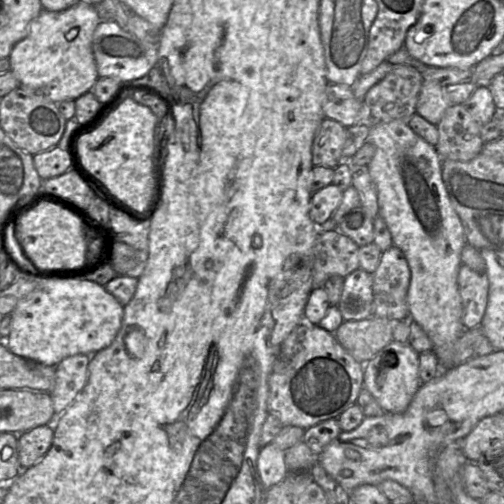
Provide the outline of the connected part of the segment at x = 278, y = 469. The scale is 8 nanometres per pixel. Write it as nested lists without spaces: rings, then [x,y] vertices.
[[[272,442],[261,448],[257,459],[257,469],[266,489],[281,482],[289,470],[285,463],[285,453]]]

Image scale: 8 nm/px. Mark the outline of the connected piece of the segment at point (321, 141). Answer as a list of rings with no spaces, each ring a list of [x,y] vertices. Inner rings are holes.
[[[324,117],[312,143],[313,166],[336,168],[343,160],[345,140],[346,128],[338,121]]]

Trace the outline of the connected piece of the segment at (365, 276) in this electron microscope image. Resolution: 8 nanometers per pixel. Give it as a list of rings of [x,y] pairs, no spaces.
[[[357,269],[344,278],[338,304],[344,321],[358,321],[373,315],[373,274]]]

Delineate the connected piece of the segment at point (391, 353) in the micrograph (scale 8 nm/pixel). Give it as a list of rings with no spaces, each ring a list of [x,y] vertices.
[[[391,341],[364,365],[363,384],[379,405],[389,413],[403,413],[421,387],[418,354],[409,343]]]

